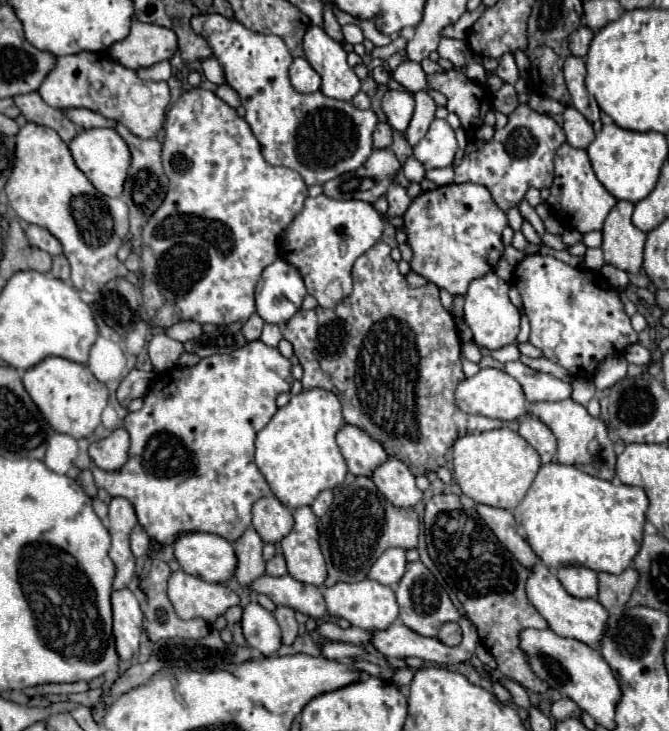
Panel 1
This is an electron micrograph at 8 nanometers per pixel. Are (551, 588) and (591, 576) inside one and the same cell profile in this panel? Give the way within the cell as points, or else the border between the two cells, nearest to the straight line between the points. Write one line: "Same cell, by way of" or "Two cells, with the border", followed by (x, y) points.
Two cells, with the border (555, 571), (555, 574), (559, 578), (561, 585), (563, 585), (563, 587), (565, 588), (565, 591), (573, 595), (573, 597), (598, 598)

